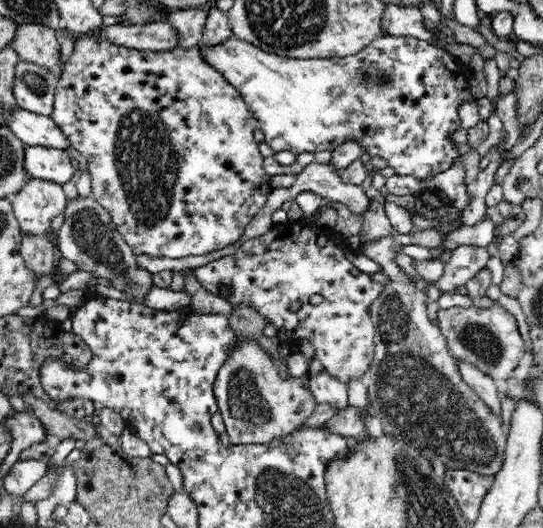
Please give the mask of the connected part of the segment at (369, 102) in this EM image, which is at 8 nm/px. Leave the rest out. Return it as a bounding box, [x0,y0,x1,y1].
[199,35,476,180]

